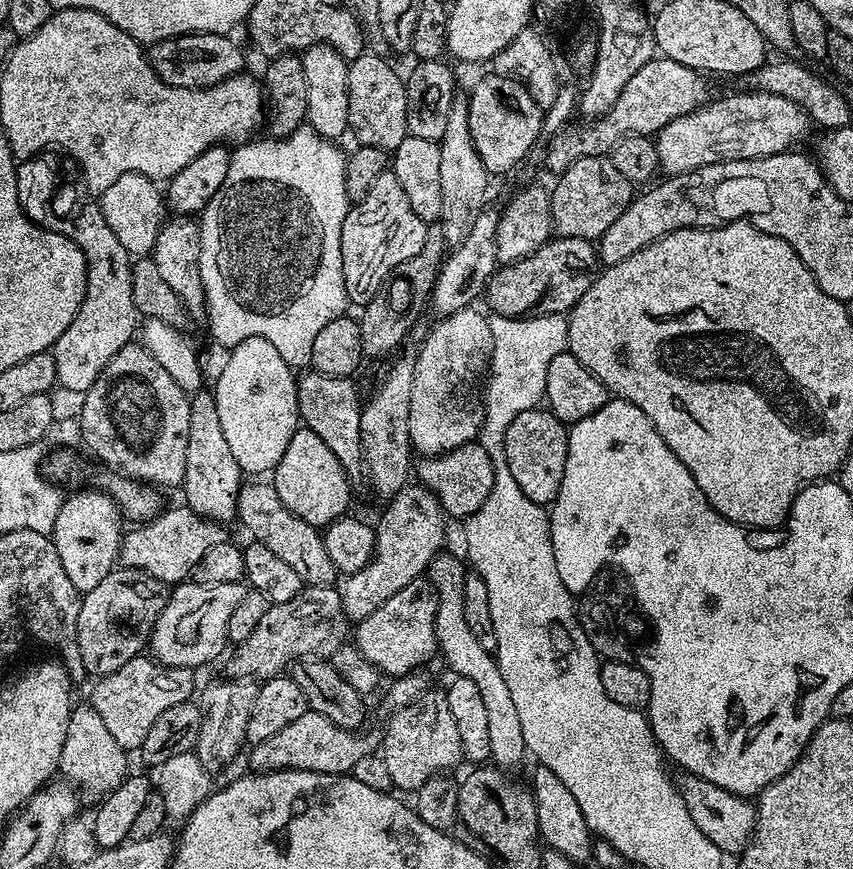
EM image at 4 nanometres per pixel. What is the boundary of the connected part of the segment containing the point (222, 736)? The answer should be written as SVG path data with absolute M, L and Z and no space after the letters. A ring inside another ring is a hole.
M223 678L216 680L198 696L202 726L198 732L195 754L206 770L219 774L246 744L246 722L250 722L250 710L254 710L257 685L248 678Z

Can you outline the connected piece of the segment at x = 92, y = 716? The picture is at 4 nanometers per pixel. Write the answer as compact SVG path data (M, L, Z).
M77 703L68 719L66 742L62 742L59 775L83 795L85 792L88 796L103 798L129 775L128 760L129 753L118 746L118 742L114 742L110 730L106 730L106 725L102 723L102 718L98 718L98 710L94 710L91 703Z

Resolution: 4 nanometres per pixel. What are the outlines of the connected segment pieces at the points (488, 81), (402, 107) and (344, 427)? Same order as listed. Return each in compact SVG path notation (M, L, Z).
M487 75L473 86L472 96L467 97L468 125L478 158L482 158L488 173L496 174L518 167L527 158L536 139L542 136L544 112L520 81L509 76Z
M372 50L351 61L348 65L348 126L356 135L357 145L365 144L385 150L394 150L402 138L406 138L406 90L405 77L392 69L388 60L375 56Z
M308 370L297 379L298 410L303 427L310 429L330 450L334 450L334 458L342 462L349 481L365 475L364 455L362 454L362 430L360 429L360 410L362 395L356 389L355 379L346 376L331 376L315 370Z

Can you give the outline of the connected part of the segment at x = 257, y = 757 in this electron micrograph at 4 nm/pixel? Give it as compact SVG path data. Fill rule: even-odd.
M309 710L302 718L290 722L283 730L278 730L266 742L251 745L248 760L256 772L285 772L302 770L303 772L321 772L331 776L343 776L351 773L353 766L361 758L373 755L381 747L382 736L379 731L357 730L347 732L344 728L334 726L330 718Z

